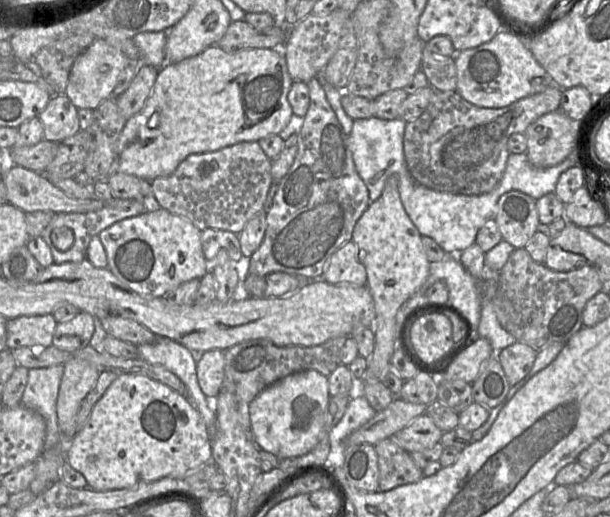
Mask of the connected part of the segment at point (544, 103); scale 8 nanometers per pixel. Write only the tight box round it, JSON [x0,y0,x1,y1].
[403,81,562,195]

